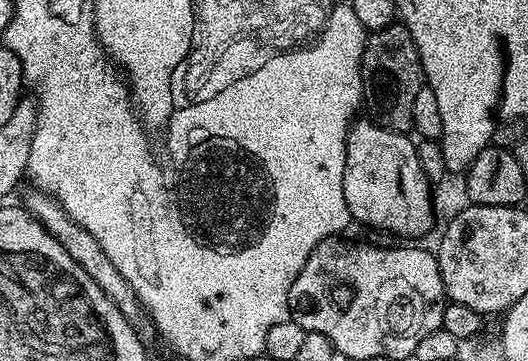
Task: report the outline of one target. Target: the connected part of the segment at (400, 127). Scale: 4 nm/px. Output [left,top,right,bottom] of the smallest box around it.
[360,24,426,134]

